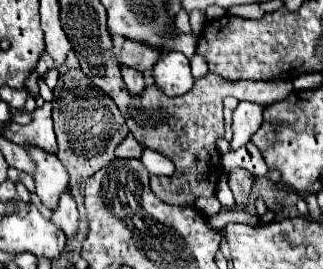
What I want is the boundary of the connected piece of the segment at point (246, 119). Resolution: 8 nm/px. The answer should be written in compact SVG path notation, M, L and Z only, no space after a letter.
M240 102L238 104L232 117L233 137L230 143L232 150L237 150L250 142L252 134L262 124L262 112L264 112L264 106L258 106L254 102Z

